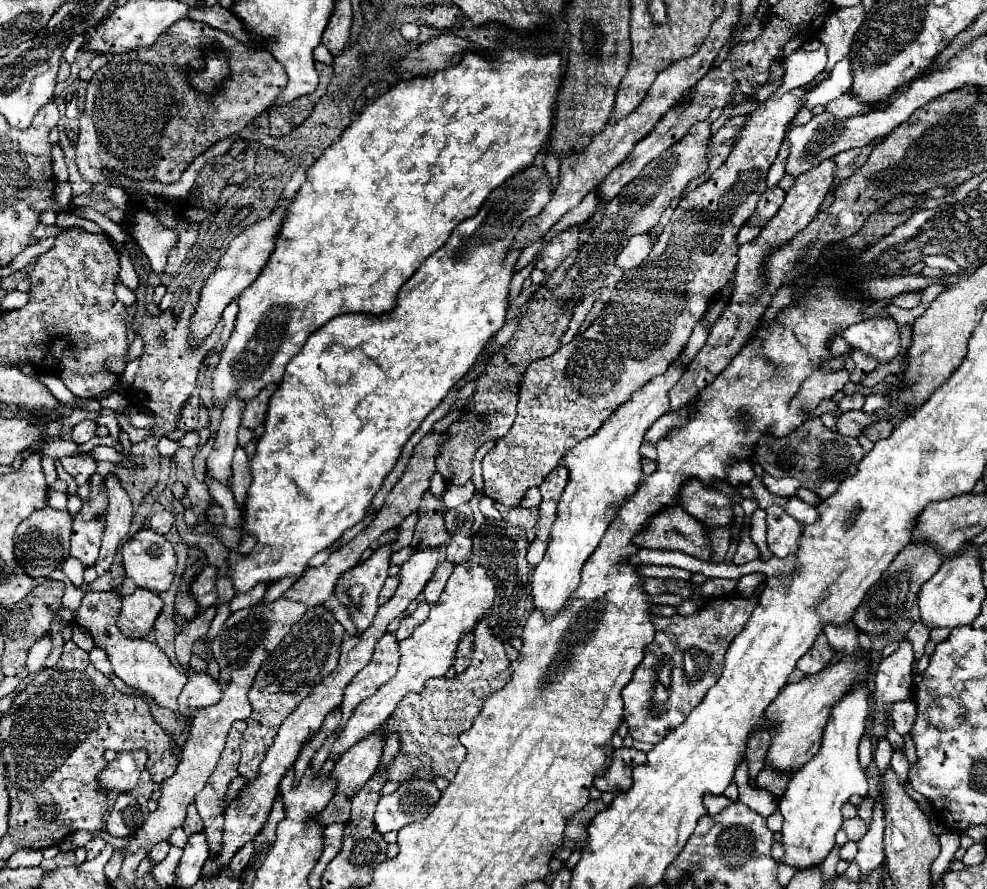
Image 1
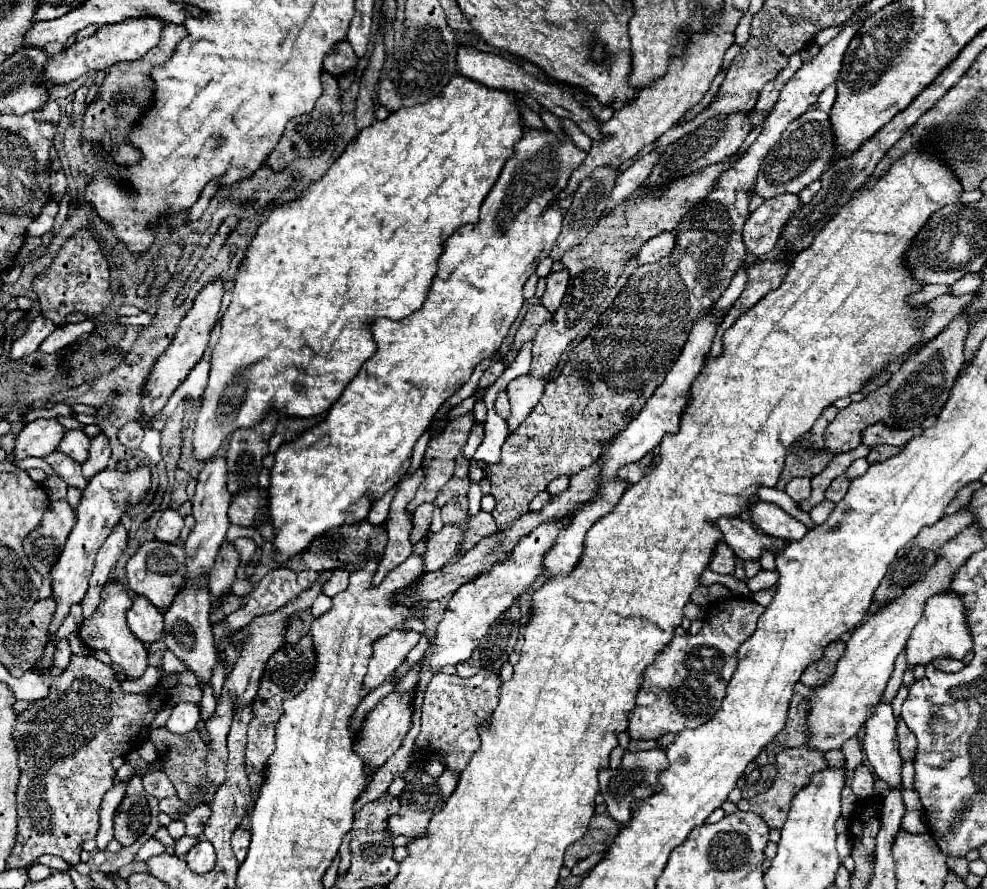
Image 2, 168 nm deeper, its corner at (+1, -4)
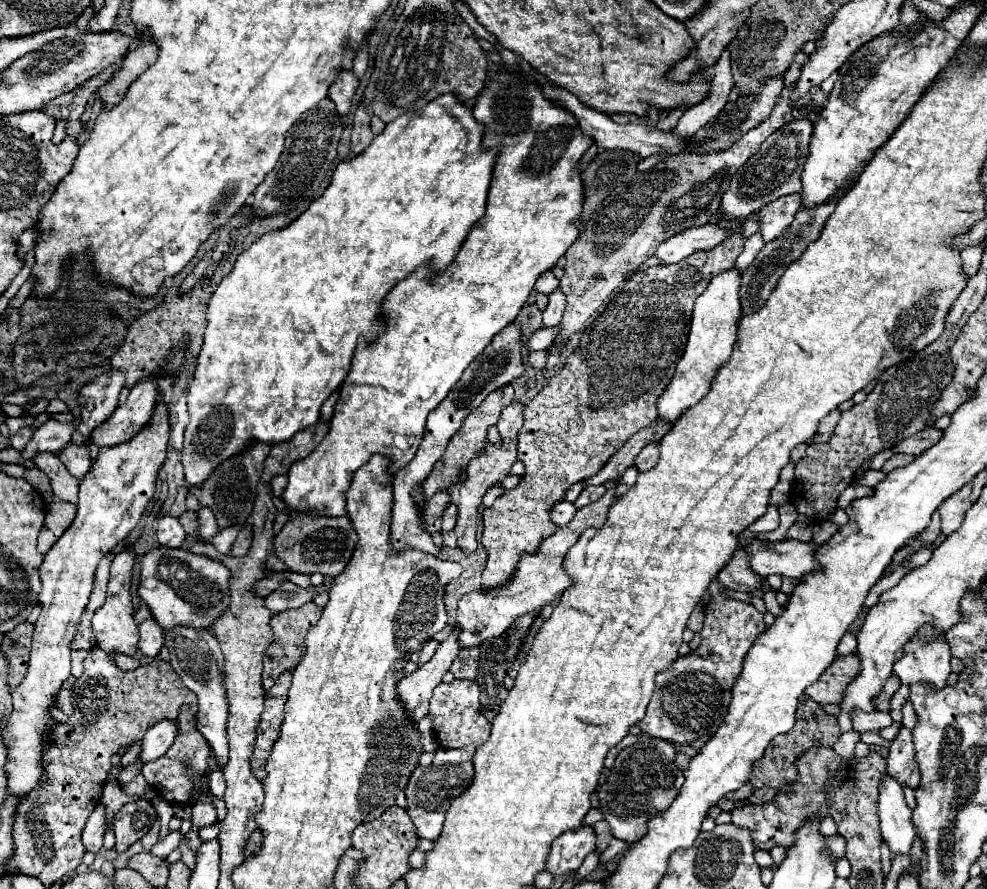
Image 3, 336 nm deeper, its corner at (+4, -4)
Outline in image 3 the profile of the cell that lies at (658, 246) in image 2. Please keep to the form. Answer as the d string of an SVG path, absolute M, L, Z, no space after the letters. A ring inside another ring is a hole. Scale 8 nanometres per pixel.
M705 225L705 227L691 227L675 237L663 241L655 253L663 263L679 263L685 257L697 251L709 251L717 247L721 241L729 239L735 229L727 229L723 225Z

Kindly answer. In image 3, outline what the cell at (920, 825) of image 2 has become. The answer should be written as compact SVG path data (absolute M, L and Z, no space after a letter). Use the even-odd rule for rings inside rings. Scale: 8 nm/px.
M889 775L881 779L877 813L881 835L883 841L889 845L889 851L893 855L907 855L915 839L911 809L903 799L903 787Z

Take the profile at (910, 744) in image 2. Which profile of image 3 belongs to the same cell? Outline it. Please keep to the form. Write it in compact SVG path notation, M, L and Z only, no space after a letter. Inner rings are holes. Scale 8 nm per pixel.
M901 729L891 743L887 757L887 773L899 781L901 787L917 789L919 785L919 767L915 761L913 737L909 729Z

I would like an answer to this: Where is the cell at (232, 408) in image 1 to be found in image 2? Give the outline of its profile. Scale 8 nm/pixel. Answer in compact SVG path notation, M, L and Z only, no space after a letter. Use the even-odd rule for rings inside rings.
M216 455L204 463L204 469L198 475L196 495L192 499L194 505L194 517L196 525L192 533L188 535L184 543L186 551L186 579L180 589L180 595L174 597L174 603L168 607L164 615L164 643L166 647L180 657L190 671L194 671L202 681L210 681L210 671L216 663L216 651L214 651L214 635L212 635L212 623L208 619L212 601L208 593L208 573L214 565L214 559L218 555L218 549L222 541L226 539L226 531L230 527L228 521L228 507L230 507L230 493L228 485L224 485L226 479L226 461L224 455Z

